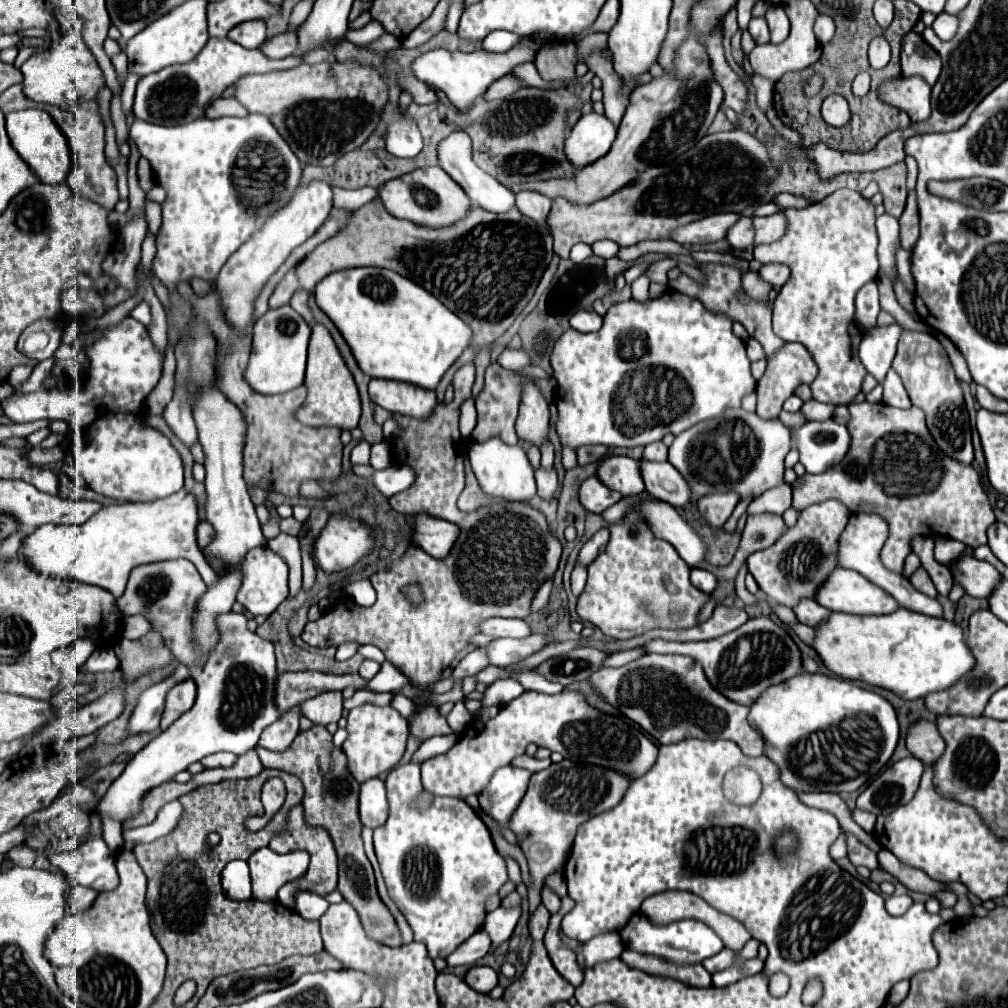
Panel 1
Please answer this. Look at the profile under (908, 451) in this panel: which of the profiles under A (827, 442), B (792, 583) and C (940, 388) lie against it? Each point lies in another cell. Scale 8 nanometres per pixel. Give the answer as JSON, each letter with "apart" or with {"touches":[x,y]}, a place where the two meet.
{"A":{"touches":[840,460]},"B":{"touches":[829,499]},"C":{"touches":[934,438]}}

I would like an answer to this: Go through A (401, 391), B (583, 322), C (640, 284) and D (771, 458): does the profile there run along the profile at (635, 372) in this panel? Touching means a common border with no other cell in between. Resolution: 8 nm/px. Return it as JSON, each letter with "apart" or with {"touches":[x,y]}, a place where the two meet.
{"A":"apart","B":{"touches":[588,332]},"C":{"touches":[640,301]},"D":{"touches":[708,419]}}

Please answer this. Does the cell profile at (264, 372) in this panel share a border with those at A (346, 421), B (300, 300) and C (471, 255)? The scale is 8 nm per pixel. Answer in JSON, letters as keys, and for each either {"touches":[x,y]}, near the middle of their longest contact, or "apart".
{"A":{"touches":[307,352]},"B":{"touches":[300,314]},"C":{"touches":[278,307]}}

